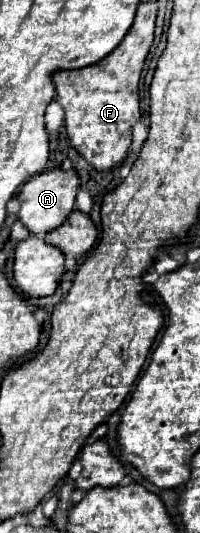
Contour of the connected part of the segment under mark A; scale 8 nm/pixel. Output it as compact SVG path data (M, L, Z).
M60 168L46 170L42 174L34 176L34 180L28 180L22 186L20 194L16 196L20 202L18 220L28 228L30 234L44 236L50 230L58 228L58 224L62 224L74 212L76 192L78 192L78 174L74 170L70 170L70 172L64 172Z

